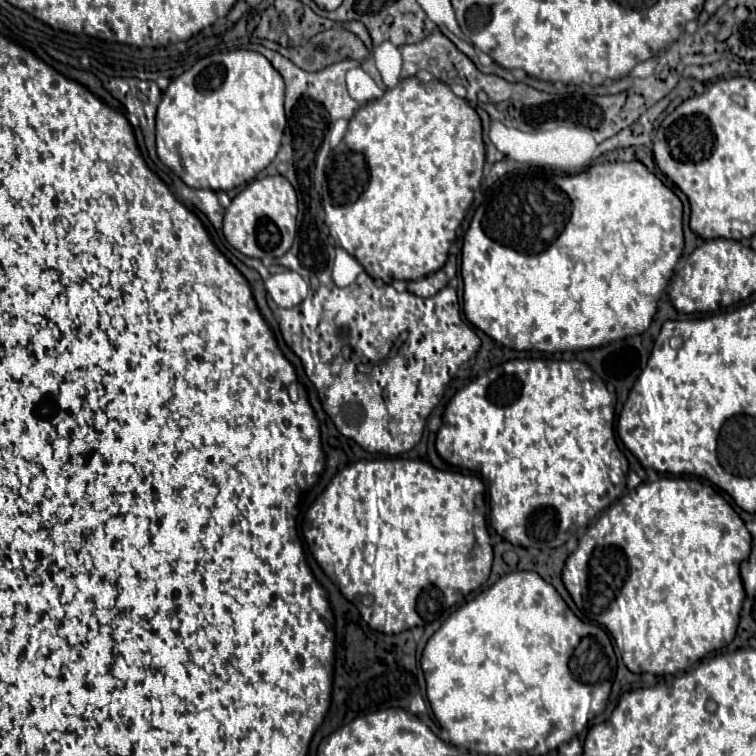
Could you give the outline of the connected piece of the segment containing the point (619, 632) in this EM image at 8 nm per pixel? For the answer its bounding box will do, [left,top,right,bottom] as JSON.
[562,477,752,675]

